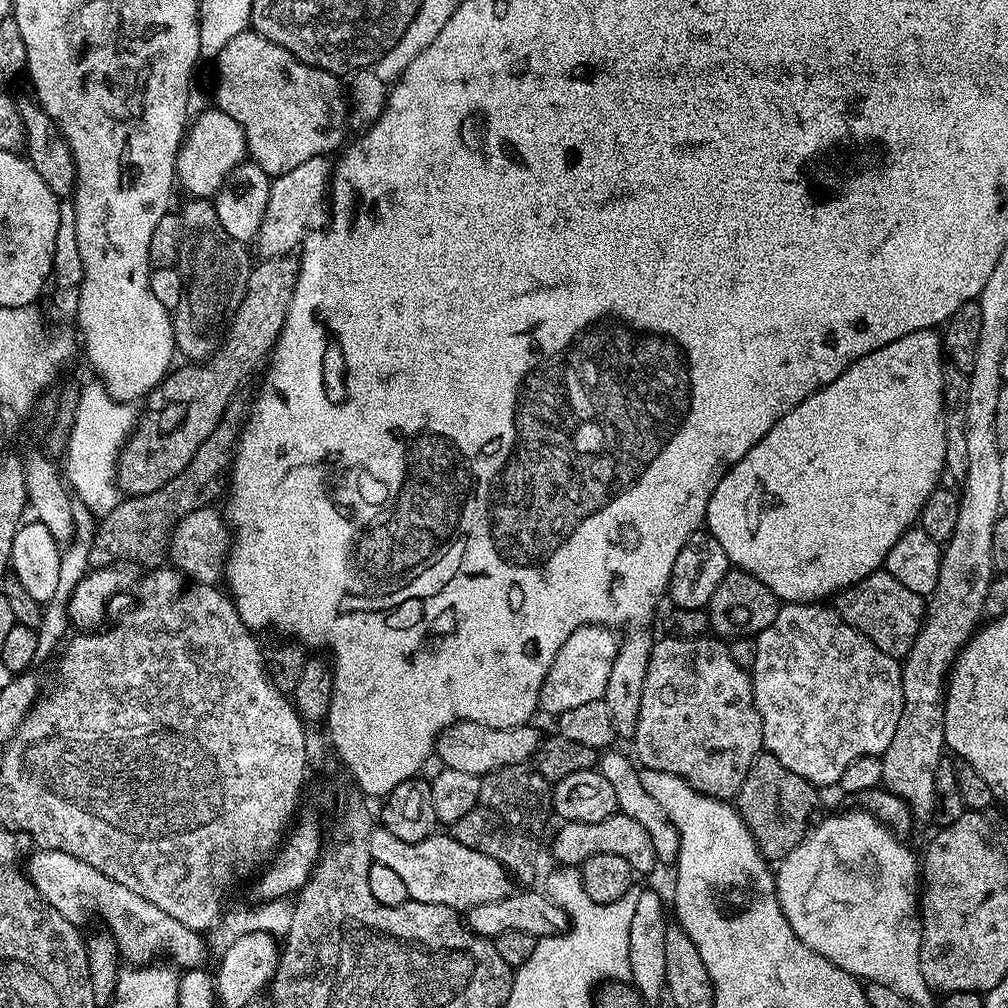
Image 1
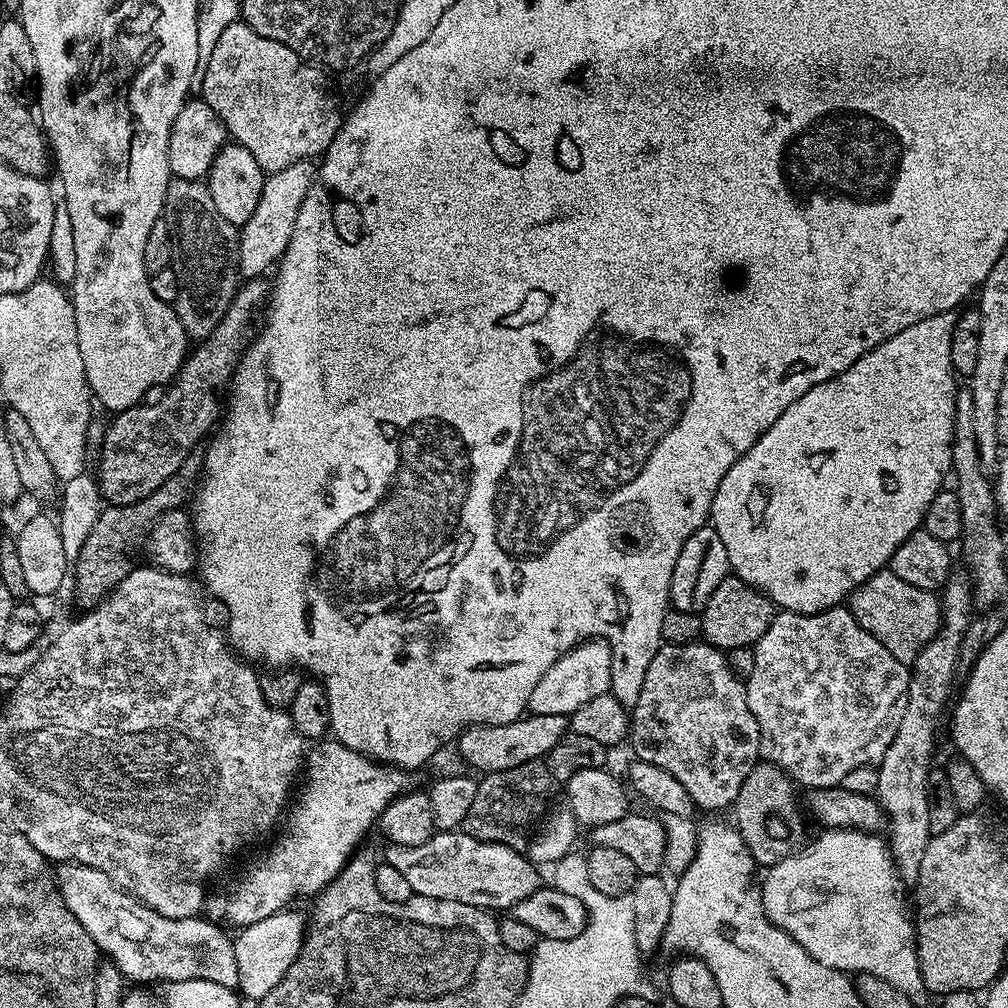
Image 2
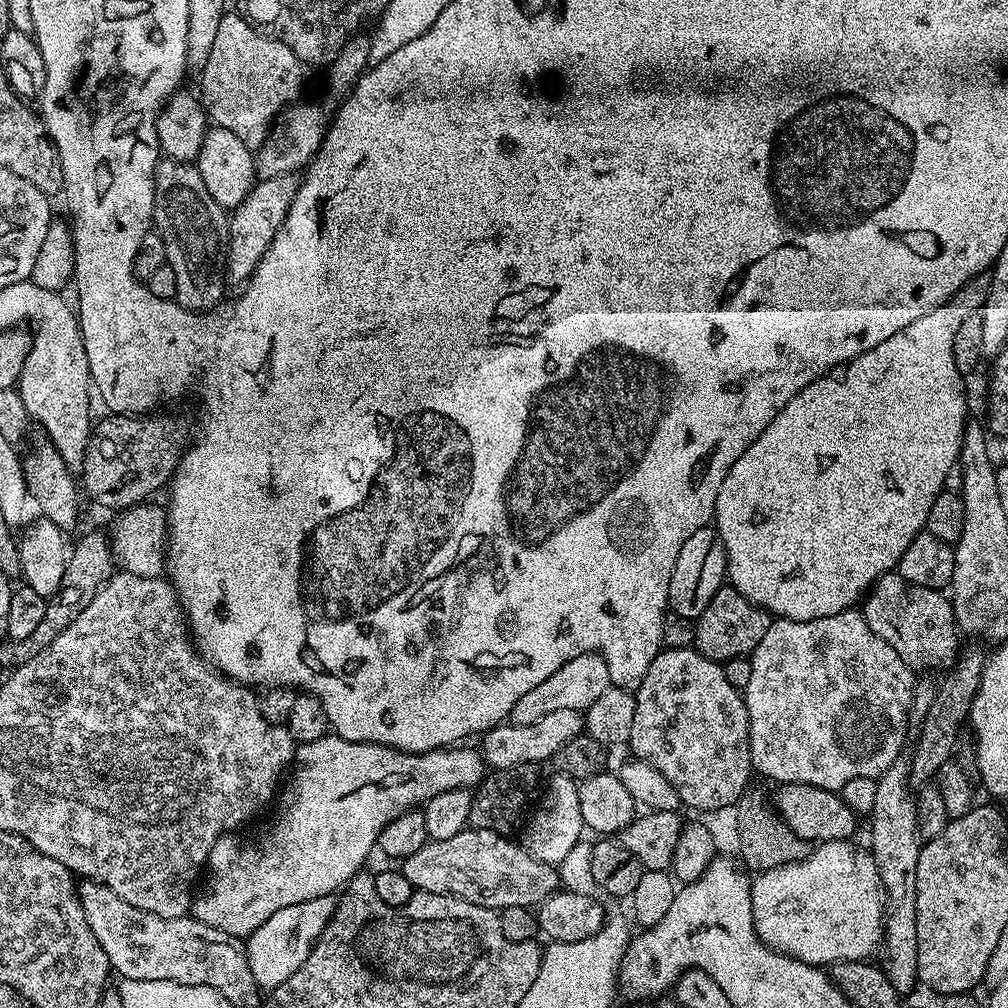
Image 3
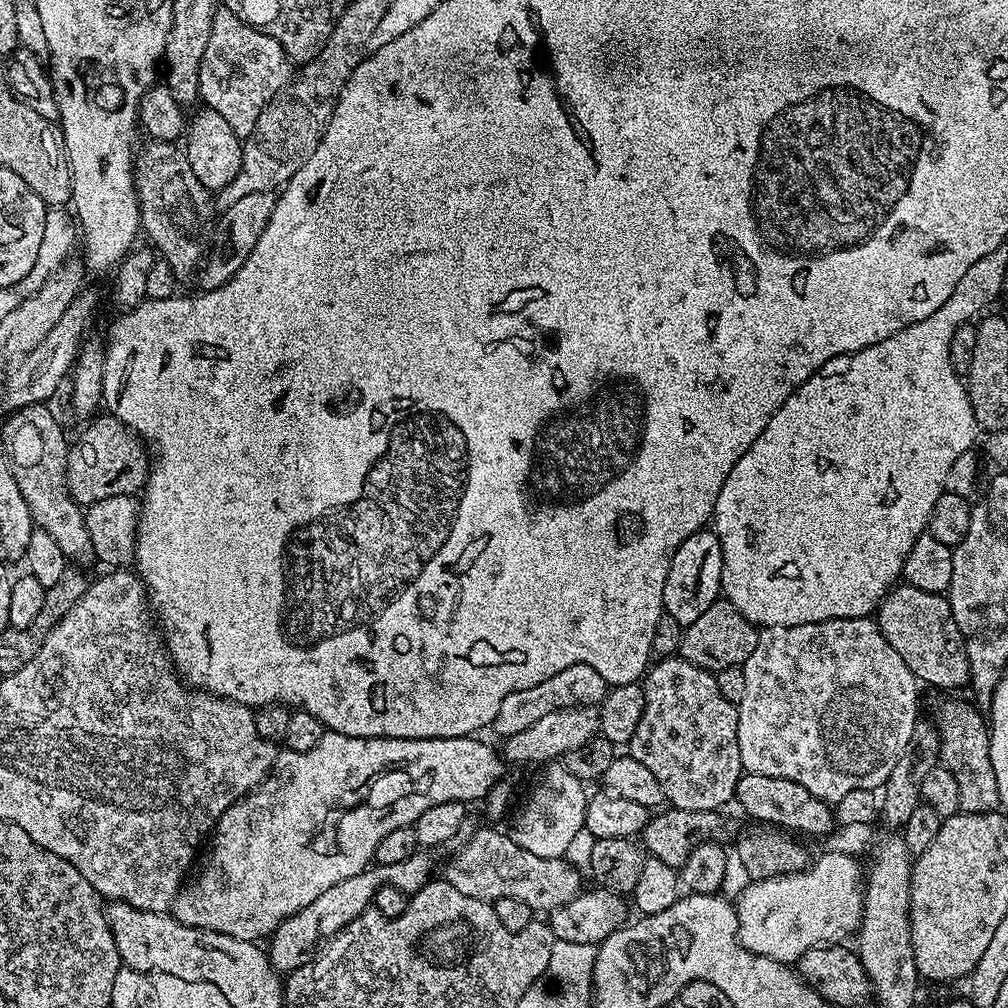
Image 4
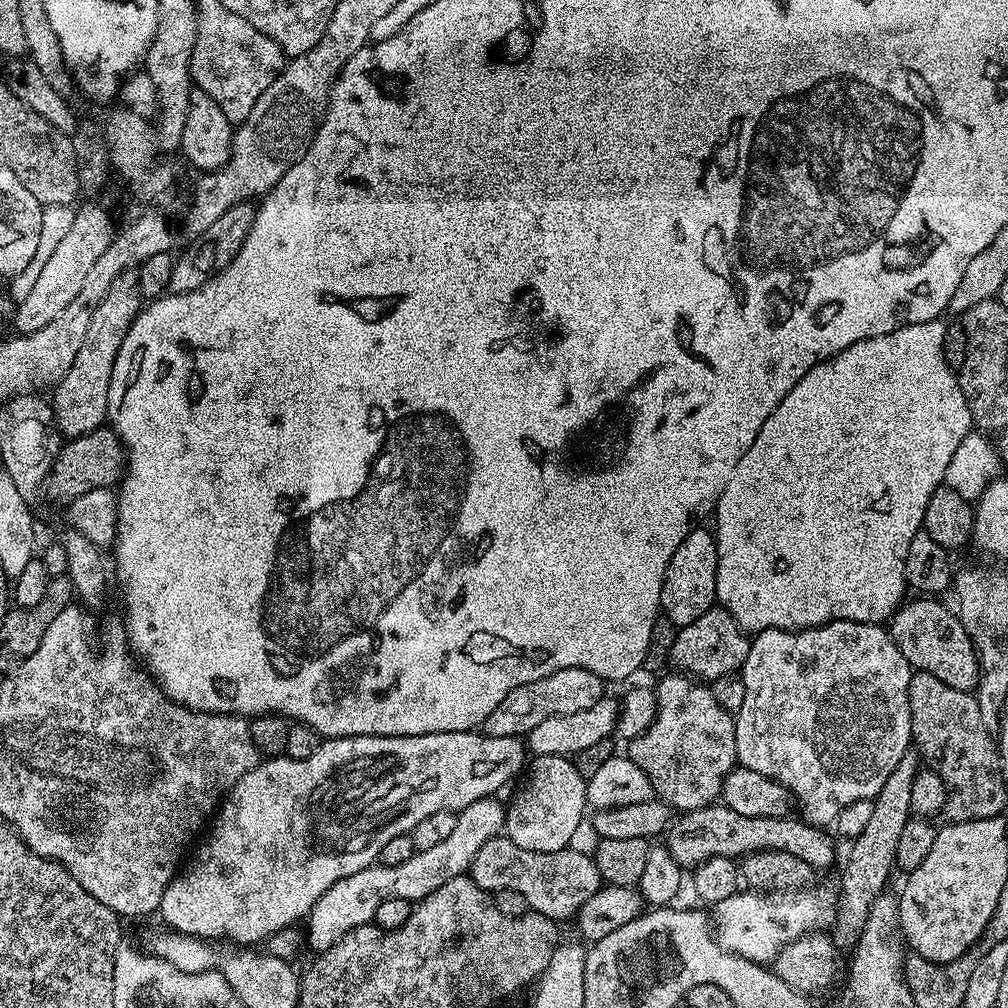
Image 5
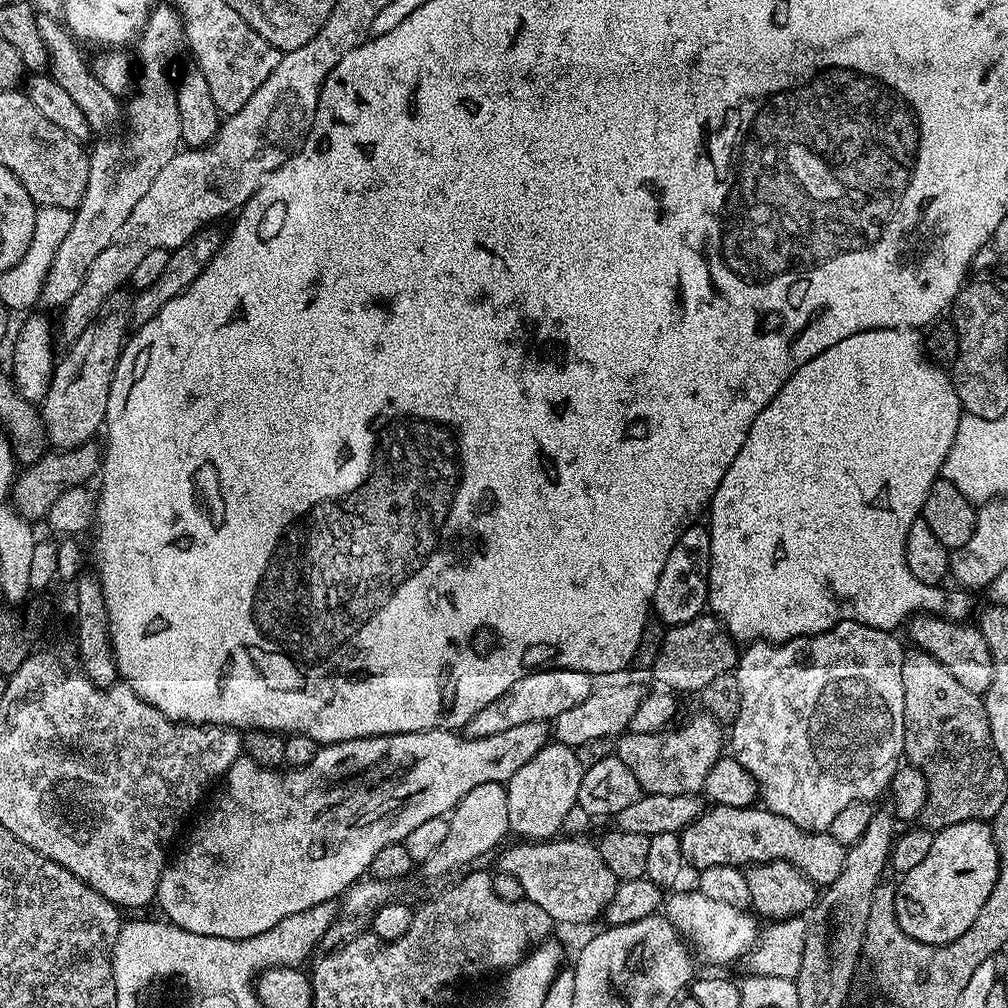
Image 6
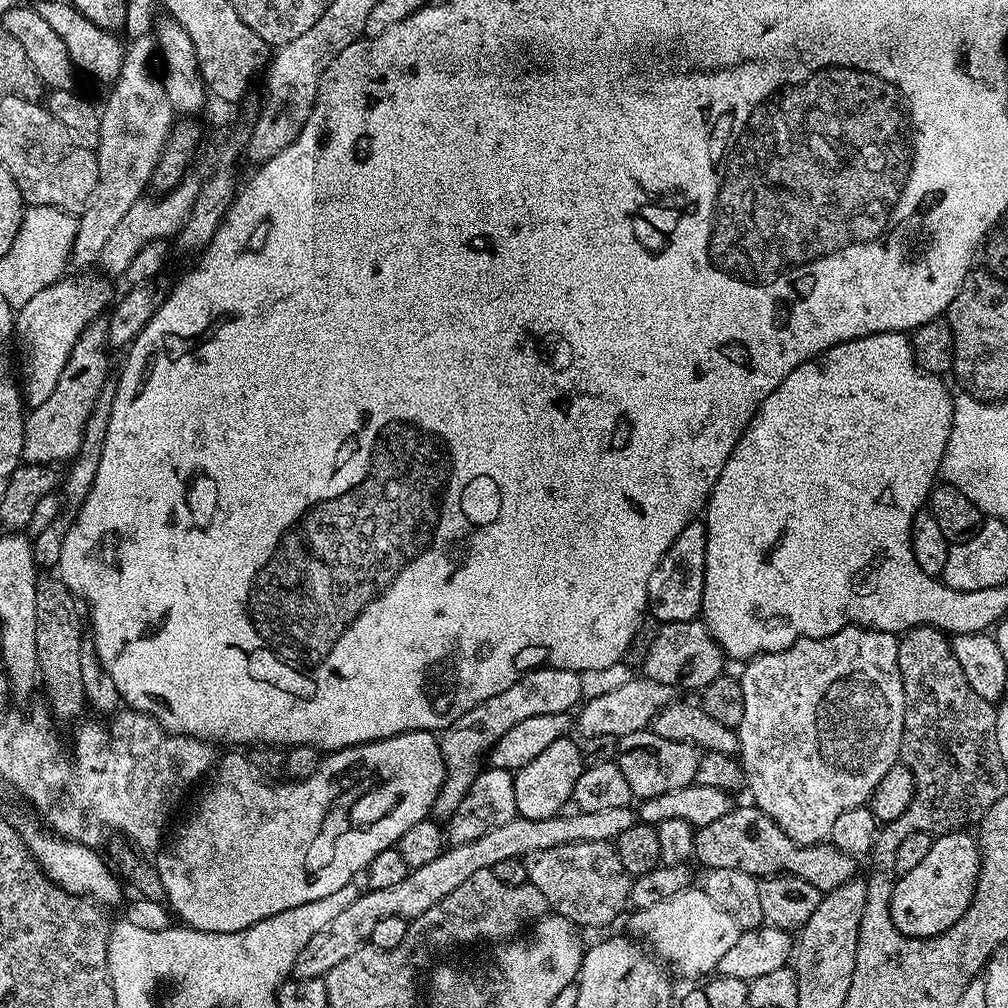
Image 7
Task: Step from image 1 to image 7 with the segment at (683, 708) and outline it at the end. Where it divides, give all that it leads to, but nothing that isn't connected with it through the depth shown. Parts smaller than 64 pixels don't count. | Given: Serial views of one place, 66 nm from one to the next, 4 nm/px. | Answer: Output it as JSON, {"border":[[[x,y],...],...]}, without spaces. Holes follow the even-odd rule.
{"border":[[[645,730],[619,737],[614,763],[625,775],[633,797],[649,800],[658,794],[682,790],[682,786],[695,784],[700,760],[701,753],[694,745],[674,742],[670,738],[654,734],[651,730]]]}

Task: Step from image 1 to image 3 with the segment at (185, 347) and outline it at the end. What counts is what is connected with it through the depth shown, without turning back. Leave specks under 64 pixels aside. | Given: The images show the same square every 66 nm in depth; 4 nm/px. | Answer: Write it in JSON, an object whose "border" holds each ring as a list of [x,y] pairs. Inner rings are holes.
{"border":[[[164,158],[156,165],[152,224],[162,238],[162,246],[166,246],[166,262],[174,270],[175,301],[191,312],[207,312],[225,299],[228,217],[226,209],[210,198],[210,190],[206,190],[195,163]]]}

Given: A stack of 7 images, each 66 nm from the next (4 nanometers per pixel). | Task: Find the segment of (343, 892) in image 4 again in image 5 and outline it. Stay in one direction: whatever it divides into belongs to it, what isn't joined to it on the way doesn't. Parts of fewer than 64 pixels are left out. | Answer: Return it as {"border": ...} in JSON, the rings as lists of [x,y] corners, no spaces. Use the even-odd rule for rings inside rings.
{"border":[[[486,796],[478,798],[478,802],[470,802],[470,806],[456,813],[454,831],[448,835],[446,842],[433,846],[431,850],[416,851],[409,860],[398,866],[377,862],[370,868],[358,870],[358,874],[350,874],[334,882],[334,886],[330,886],[330,890],[316,900],[316,905],[306,917],[306,944],[313,948],[313,953],[319,954],[333,948],[350,930],[373,923],[379,904],[386,898],[406,898],[419,902],[434,894],[438,886],[446,886],[446,882],[456,876],[465,875],[471,869],[478,850],[505,831],[506,808],[498,801],[496,796]]]}

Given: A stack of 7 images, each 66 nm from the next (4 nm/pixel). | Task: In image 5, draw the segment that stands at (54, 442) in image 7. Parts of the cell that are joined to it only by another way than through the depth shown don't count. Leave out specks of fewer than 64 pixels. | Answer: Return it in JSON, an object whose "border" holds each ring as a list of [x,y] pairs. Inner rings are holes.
{"border":[[[128,268],[110,282],[110,290],[106,290],[106,298],[102,298],[98,310],[94,310],[94,318],[90,318],[90,327],[87,328],[86,338],[78,349],[77,356],[74,357],[74,366],[70,366],[70,370],[66,370],[66,374],[54,385],[50,405],[55,429],[61,437],[85,436],[86,433],[94,431],[107,421],[110,378],[114,370],[114,362],[141,307],[138,274],[136,268]]]}

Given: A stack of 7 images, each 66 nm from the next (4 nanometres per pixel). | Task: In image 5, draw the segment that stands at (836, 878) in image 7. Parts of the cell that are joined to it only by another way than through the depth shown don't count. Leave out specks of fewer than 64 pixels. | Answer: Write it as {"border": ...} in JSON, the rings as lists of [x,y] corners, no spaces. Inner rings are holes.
{"border":[[[717,802],[677,815],[666,829],[666,845],[670,858],[674,858],[683,870],[695,870],[703,860],[711,856],[743,858],[752,852],[794,854],[794,858],[802,858],[802,862],[810,862],[812,869],[820,870],[830,867],[836,860],[836,844],[832,841],[833,833],[829,832],[792,814],[780,817],[746,817],[730,810],[723,802]]]}

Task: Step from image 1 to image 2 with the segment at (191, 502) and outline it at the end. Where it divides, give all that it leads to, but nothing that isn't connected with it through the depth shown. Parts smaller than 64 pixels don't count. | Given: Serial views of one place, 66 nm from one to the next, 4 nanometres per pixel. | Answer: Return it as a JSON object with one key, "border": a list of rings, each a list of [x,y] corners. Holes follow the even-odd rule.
{"border":[[[195,452],[188,456],[178,472],[146,498],[138,503],[124,505],[109,505],[105,507],[87,535],[81,552],[78,554],[76,569],[76,600],[81,609],[91,610],[112,591],[116,585],[130,574],[134,567],[132,561],[132,532],[145,533],[165,512],[170,509],[181,509],[184,502],[191,497],[203,467],[203,455]]]}

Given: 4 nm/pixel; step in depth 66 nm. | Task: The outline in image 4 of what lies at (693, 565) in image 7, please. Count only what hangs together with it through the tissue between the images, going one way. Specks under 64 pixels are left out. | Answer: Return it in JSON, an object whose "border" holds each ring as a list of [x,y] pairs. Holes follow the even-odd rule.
{"border":[[[701,530],[690,534],[674,550],[674,558],[670,562],[670,570],[666,574],[666,586],[662,594],[662,602],[667,616],[674,618],[674,622],[685,626],[692,624],[721,595],[722,582],[722,546],[715,531]]]}

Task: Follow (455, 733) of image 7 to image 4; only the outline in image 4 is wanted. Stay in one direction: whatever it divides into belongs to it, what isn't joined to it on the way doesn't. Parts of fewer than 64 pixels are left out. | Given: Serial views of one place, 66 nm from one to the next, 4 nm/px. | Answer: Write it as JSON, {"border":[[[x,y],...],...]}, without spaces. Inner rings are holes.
{"border":[[[575,664],[554,674],[554,678],[546,678],[546,682],[538,682],[538,686],[530,686],[530,690],[514,690],[514,694],[506,694],[502,707],[498,709],[490,726],[491,731],[496,731],[500,738],[512,732],[518,734],[529,726],[534,726],[534,722],[539,722],[546,714],[554,714],[554,710],[599,705],[608,690],[609,685],[604,676],[598,674],[598,670],[585,664]]]}

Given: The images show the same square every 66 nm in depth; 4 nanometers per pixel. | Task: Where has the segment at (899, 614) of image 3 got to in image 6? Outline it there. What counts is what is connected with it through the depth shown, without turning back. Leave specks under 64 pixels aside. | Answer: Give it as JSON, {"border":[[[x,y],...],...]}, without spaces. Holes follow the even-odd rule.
{"border":[[[917,614],[908,621],[906,631],[919,651],[931,654],[954,674],[954,678],[958,678],[958,682],[962,682],[962,686],[966,686],[966,690],[983,697],[984,692],[990,690],[990,682],[994,682],[994,661],[979,627],[972,625],[971,628],[970,625],[939,614]]]}

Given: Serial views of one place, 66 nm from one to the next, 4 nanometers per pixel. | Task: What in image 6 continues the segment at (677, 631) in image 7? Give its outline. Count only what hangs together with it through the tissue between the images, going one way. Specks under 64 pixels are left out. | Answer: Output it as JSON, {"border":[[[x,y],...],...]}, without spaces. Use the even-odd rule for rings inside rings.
{"border":[[[701,614],[685,624],[671,625],[664,633],[662,650],[651,668],[656,675],[657,685],[673,693],[700,693],[718,674],[733,671],[738,663],[738,644],[732,639],[728,629],[711,614]]]}

